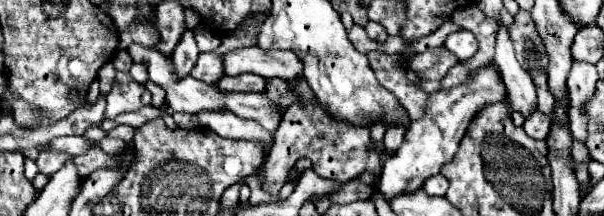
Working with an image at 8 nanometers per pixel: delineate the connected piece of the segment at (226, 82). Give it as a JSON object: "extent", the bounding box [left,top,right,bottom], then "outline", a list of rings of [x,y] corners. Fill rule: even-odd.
{"extent":[217,73,265,93],"outline":[[[253,73],[235,75],[235,77],[225,75],[217,83],[217,89],[223,93],[259,93],[259,91],[263,91],[263,87],[265,87],[265,79],[257,77]]]}

